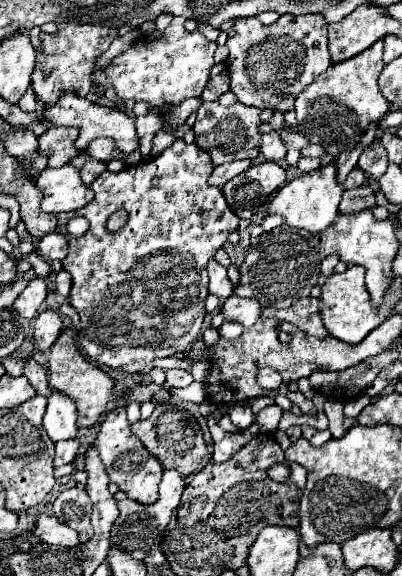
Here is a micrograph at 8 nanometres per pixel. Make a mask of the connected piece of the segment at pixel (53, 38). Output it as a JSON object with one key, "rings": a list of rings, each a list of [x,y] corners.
{"rings":[[[60,23],[56,33],[40,33],[42,45],[38,49],[36,67],[32,73],[32,91],[36,93],[36,101],[42,107],[52,107],[56,99],[64,91],[72,91],[74,95],[86,97],[92,89],[92,71],[94,61],[98,55],[102,55],[114,37],[118,35],[118,29],[104,27],[104,25],[84,25],[84,23]]]}

